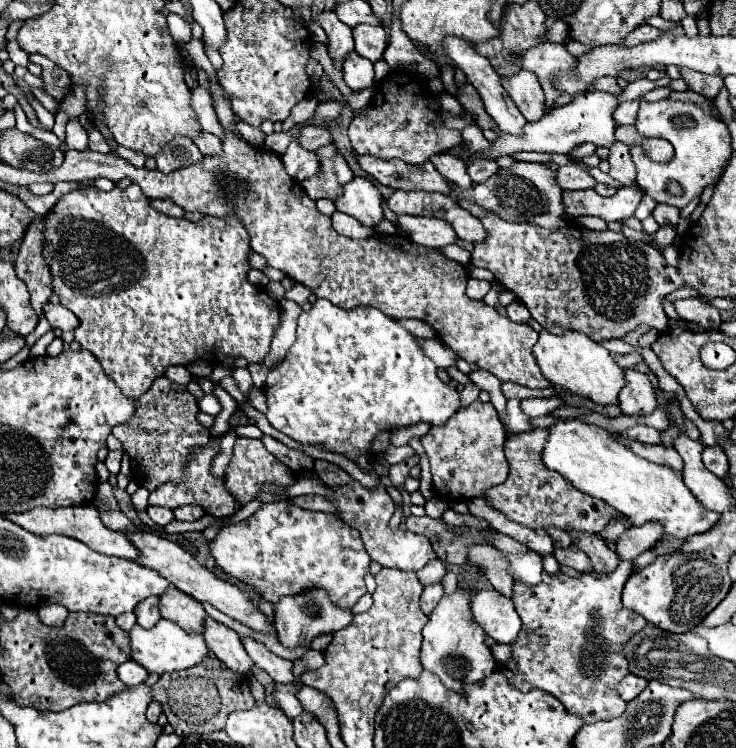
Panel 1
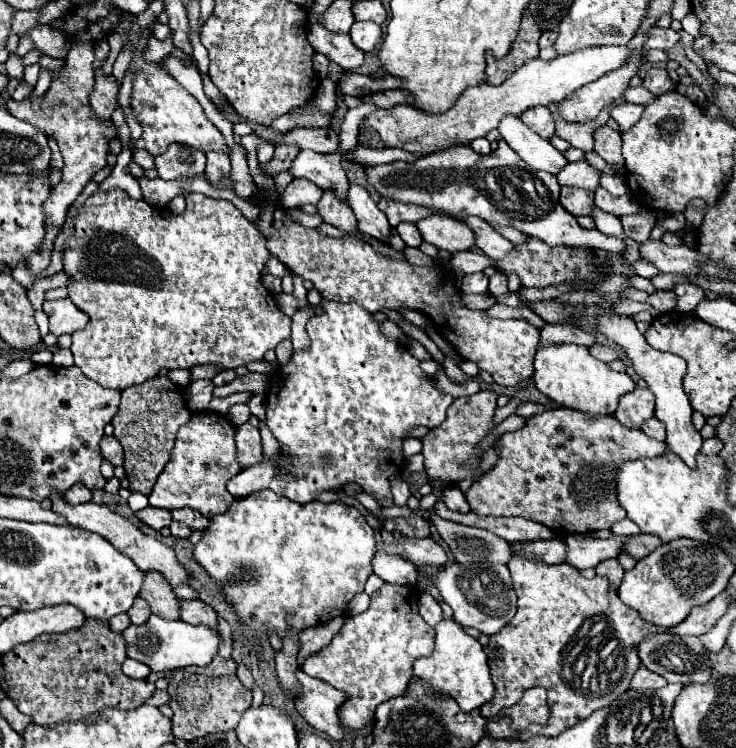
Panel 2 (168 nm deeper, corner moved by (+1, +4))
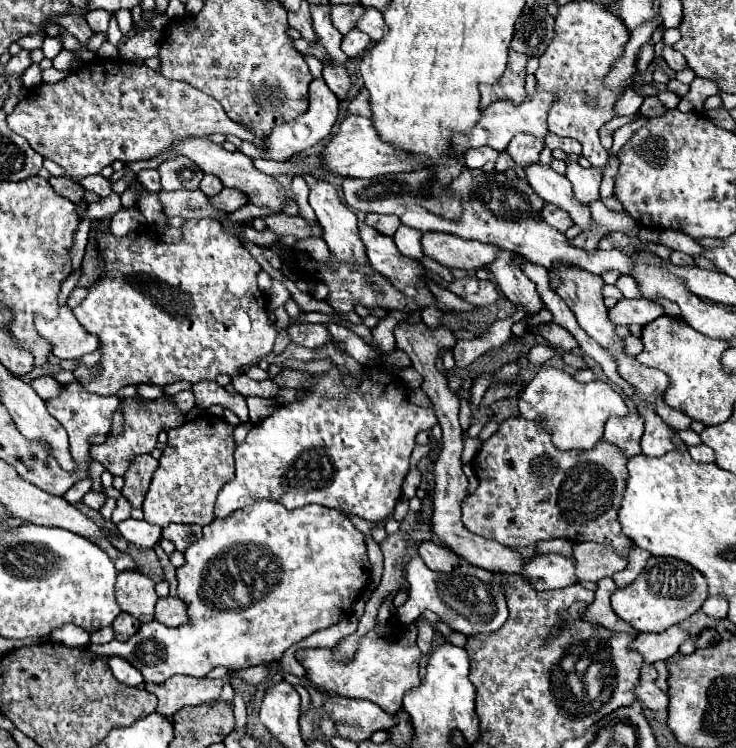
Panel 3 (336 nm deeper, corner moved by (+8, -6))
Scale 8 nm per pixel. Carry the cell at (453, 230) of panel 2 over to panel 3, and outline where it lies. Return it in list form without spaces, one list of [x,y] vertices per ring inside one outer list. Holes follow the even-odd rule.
[[[425,232],[421,242],[425,256],[437,260],[447,268],[459,268],[459,270],[485,268],[493,262],[493,258],[497,258],[501,250],[499,246],[475,240],[463,240],[459,236],[445,232]]]

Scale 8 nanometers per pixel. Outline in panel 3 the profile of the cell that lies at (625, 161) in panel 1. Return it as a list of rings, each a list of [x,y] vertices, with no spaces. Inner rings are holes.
[[[569,2],[559,8],[555,38],[539,58],[539,70],[535,74],[537,88],[557,96],[549,110],[549,132],[579,140],[583,156],[591,166],[607,164],[609,154],[599,144],[599,128],[615,116],[613,106],[623,94],[607,94],[607,90],[603,90],[603,74],[623,56],[627,38],[629,34],[623,22],[603,6],[595,6],[595,2]]]

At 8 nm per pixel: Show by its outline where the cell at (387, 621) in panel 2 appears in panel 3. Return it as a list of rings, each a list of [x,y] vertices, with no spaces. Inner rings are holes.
[[[375,626],[367,636],[361,638],[359,650],[355,658],[347,664],[339,664],[333,658],[333,650],[329,648],[309,648],[309,650],[297,650],[295,656],[307,670],[307,678],[327,690],[335,690],[341,696],[347,698],[363,698],[377,702],[383,710],[391,712],[393,702],[393,712],[397,714],[401,708],[403,694],[419,684],[419,662],[421,662],[421,650],[415,646],[403,646],[397,642],[399,628],[395,626]]]

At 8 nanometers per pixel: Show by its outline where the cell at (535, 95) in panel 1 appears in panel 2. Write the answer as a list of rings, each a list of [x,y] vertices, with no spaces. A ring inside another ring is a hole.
[[[538,106],[538,108],[530,108],[526,110],[520,120],[532,128],[536,134],[544,136],[546,140],[550,140],[550,136],[554,136],[554,120],[552,120],[552,114],[546,106]]]

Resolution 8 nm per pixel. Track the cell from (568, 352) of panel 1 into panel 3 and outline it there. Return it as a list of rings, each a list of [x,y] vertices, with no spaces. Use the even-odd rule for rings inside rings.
[[[539,368],[519,396],[519,416],[525,420],[541,420],[551,434],[551,442],[559,450],[591,450],[601,440],[607,418],[623,418],[627,414],[625,400],[607,382],[593,380],[589,384],[579,384],[571,374],[557,368]]]

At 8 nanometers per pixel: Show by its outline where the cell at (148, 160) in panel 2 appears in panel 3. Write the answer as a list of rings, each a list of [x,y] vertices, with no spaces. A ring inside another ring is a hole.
[[[141,170],[137,176],[141,178],[141,182],[145,184],[145,188],[149,192],[159,192],[161,190],[161,186],[159,186],[159,172],[157,170]]]

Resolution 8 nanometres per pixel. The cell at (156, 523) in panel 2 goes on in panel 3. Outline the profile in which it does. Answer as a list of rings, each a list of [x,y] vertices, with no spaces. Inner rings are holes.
[[[133,518],[117,524],[117,530],[127,542],[131,542],[139,548],[153,548],[161,536],[159,526],[153,526],[145,520],[133,520]]]

